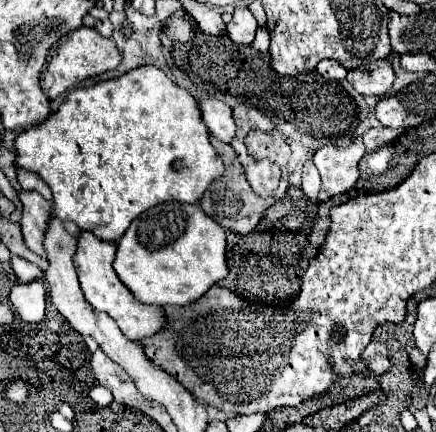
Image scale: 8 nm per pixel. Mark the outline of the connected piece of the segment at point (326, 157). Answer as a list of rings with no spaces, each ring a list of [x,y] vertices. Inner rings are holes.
[[[355,138],[349,148],[323,146],[313,156],[313,164],[321,172],[321,192],[319,200],[329,200],[335,194],[351,190],[359,178],[359,160],[365,154],[361,138]]]

